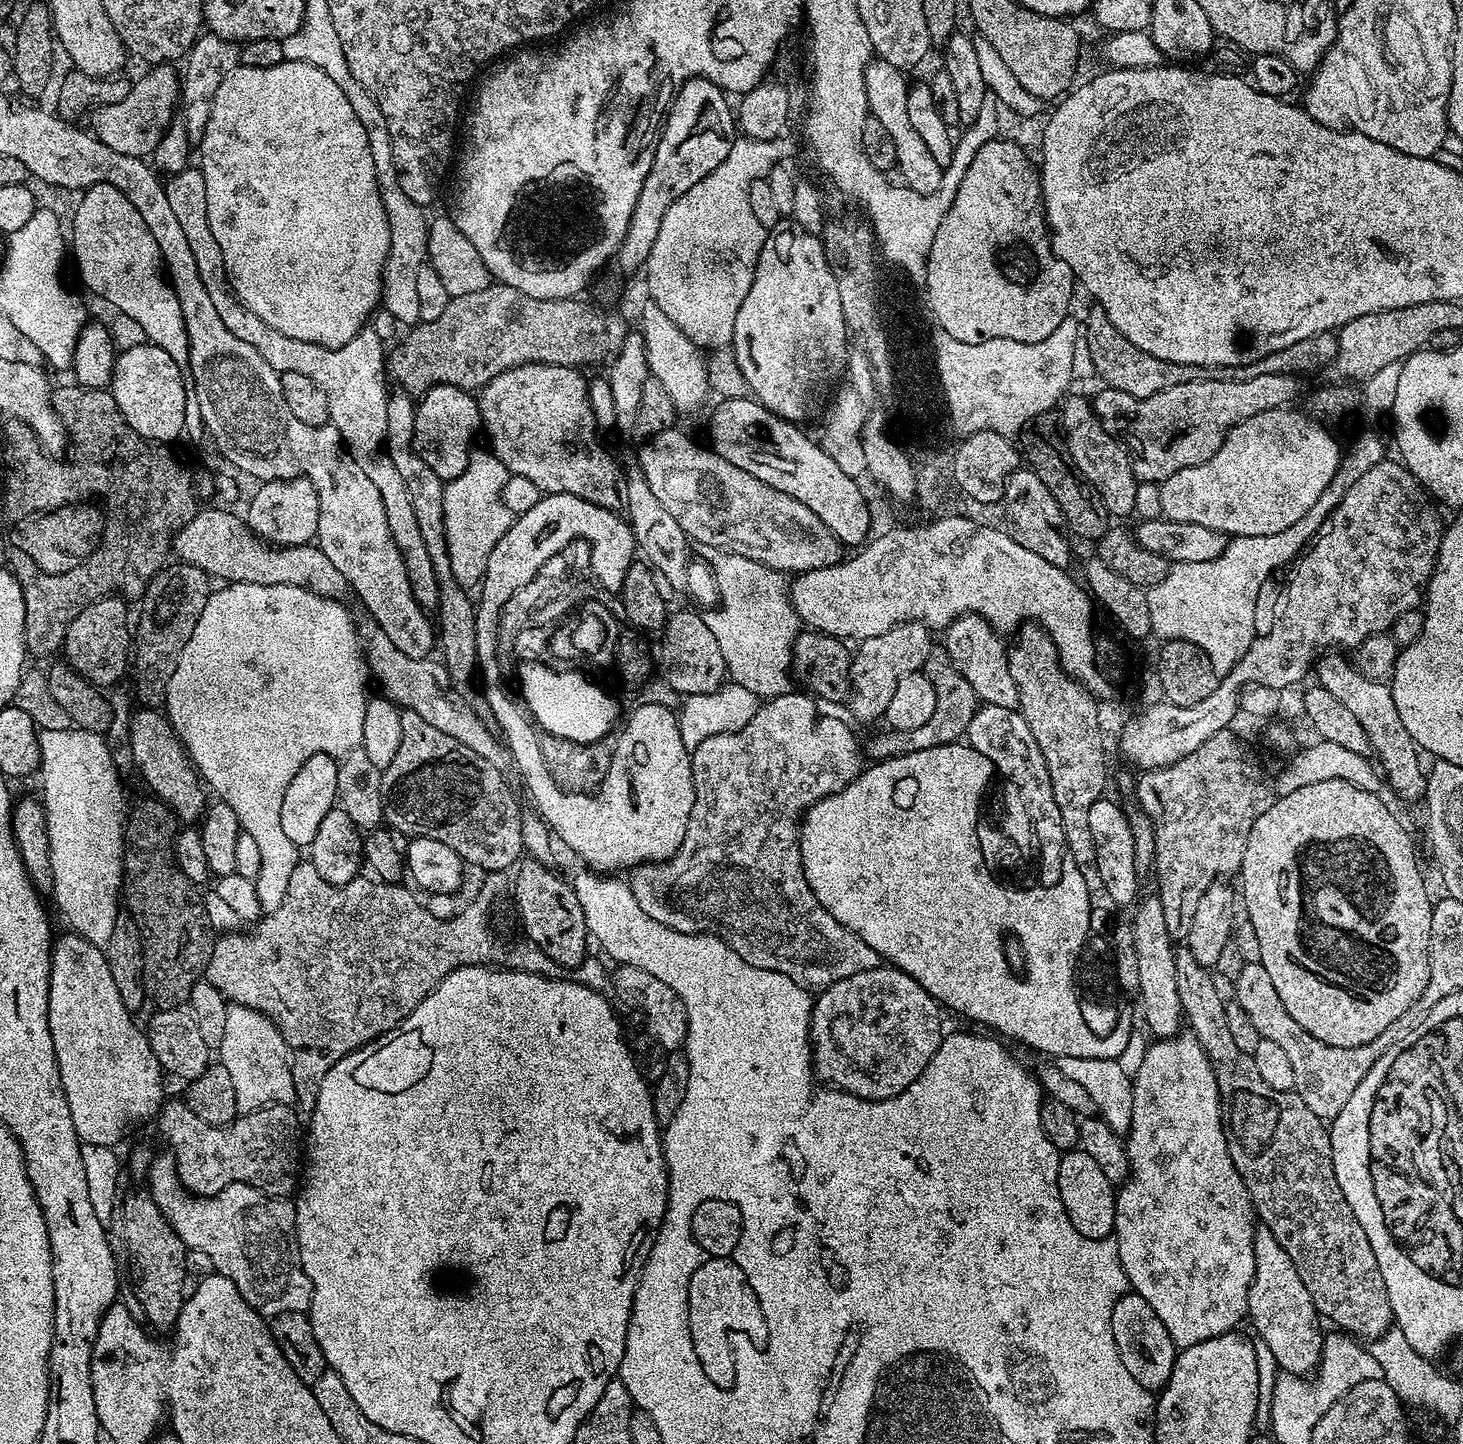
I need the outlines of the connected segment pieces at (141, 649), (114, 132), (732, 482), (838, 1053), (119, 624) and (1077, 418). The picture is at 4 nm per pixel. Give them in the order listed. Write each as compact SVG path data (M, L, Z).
M172 562L161 568L144 591L143 600L139 601L140 621L134 624L134 672L136 668L136 692L134 696L140 700L145 709L156 710L167 701L170 678L174 678L174 670L178 670L178 658L182 658L182 650L186 650L186 642L190 642L190 634L194 634L194 626L198 626L198 618L202 618L202 610L206 610L208 597L214 591L213 581L193 564Z
M153 65L144 76L129 87L126 98L120 102L107 104L95 109L89 117L93 135L112 150L120 154L130 154L140 159L155 153L167 129L169 129L178 110L182 94L179 71L173 65Z
M675 427L645 439L638 463L650 491L682 526L689 541L742 554L785 574L826 568L845 559L845 545L809 506L758 481L680 431Z
M901 968L862 970L823 989L812 1006L812 1067L817 1081L867 1100L902 1094L938 1050L941 1005Z
M104 596L96 600L66 630L66 638L62 649L63 659L82 678L91 684L105 686L116 684L130 668L130 620L128 624L128 608L121 597Z
M1067 397L1061 410L1064 448L1076 471L1097 490L1111 517L1131 517L1134 514L1135 495L1139 484L1133 473L1131 453L1101 422L1088 398Z

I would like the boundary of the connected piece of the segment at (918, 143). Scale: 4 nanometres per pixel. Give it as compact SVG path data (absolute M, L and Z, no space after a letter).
M879 58L873 59L871 64L865 67L866 98L868 99L868 110L871 116L878 118L894 141L894 154L896 155L896 168L900 172L899 179L910 190L914 190L923 196L934 194L942 186L944 169L930 158L930 150L918 130L914 130L913 123L906 111L906 98L908 97L909 81L904 81L905 73L901 69L890 66L890 62Z

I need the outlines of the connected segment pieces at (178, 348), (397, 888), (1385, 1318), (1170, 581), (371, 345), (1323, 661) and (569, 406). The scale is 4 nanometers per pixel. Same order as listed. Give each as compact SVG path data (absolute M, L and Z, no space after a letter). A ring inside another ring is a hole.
M96 183L85 189L77 201L70 224L70 248L74 250L74 260L83 284L96 296L110 304L115 311L124 313L141 323L149 343L154 343L174 358L181 370L189 364L189 335L186 334L185 318L178 296L166 277L163 256L158 242L142 214L117 187L109 183Z
M311 862L296 864L294 874L290 874L290 886L286 890L286 898L282 902L282 906L278 906L278 910L265 915L263 917L264 921L253 932L237 930L221 935L213 946L213 956L208 959L206 979L220 991L224 999L232 1004L241 1004L250 1010L260 1012L263 1016L269 1016L279 1028L281 1034L284 1035L284 1041L288 1043L288 1050L292 1058L292 1077L294 1078L294 1090L296 1091L296 1104L304 1110L311 1110L318 1102L318 1090L322 1086L322 1078L326 1078L326 1074L330 1071L330 1066L334 1066L342 1058L346 1058L352 1052L363 1048L365 1044L379 1041L385 1034L399 1029L404 1019L439 986L442 978L446 978L454 970L471 964L482 964L485 966L503 966L512 968L515 972L533 972L539 976L553 978L559 977L562 972L561 967L551 961L532 940L519 938L520 940L514 941L513 944L507 944L502 937L496 936L491 922L488 921L488 915L492 912L492 903L495 902L496 895L503 888L505 891L506 888L506 884L500 881L502 879L501 873L487 873L485 880L488 881L481 886L480 893L477 896L473 895L469 904L460 909L458 915L452 916L448 920L430 914L430 910L424 908L421 897L416 897L410 889L404 888L403 883L386 884L383 880L375 878L364 879L357 878L345 884L331 884L326 882L326 878L322 878L322 874L318 874L318 870L314 870Z
M1186 946L1176 948L1174 970L1178 978L1178 998L1182 998L1184 1007L1183 1017L1208 1055L1218 1082L1230 1158L1252 1199L1259 1223L1270 1229L1274 1238L1278 1238L1282 1250L1290 1254L1298 1274L1302 1274L1302 1282L1306 1282L1306 1290L1310 1290L1310 1298L1314 1298L1317 1312L1325 1321L1333 1320L1341 1333L1368 1342L1377 1340L1387 1334L1394 1324L1390 1298L1386 1282L1382 1282L1382 1270L1378 1270L1378 1258L1374 1258L1374 1250L1370 1250L1370 1238L1366 1238L1366 1230L1362 1230L1358 1218L1354 1218L1354 1210L1350 1210L1350 1202L1346 1202L1346 1194L1342 1194L1342 1186L1338 1186L1338 1178L1334 1174L1332 1138L1325 1121L1317 1118L1314 1110L1302 1102L1295 1090L1273 1090L1258 1075L1254 1058L1238 1050L1226 1026L1226 1000L1220 997L1217 977L1203 968Z
M1360 436L1353 442L1352 452L1345 451L1343 453L1340 469L1334 474L1334 478L1328 489L1322 494L1322 498L1318 498L1318 502L1314 502L1314 506L1310 506L1310 510L1306 510L1306 514L1302 514L1302 518L1298 518L1298 522L1294 522L1294 526L1282 530L1282 534L1231 537L1226 550L1222 550L1222 554L1218 554L1218 558L1210 558L1208 562L1172 564L1166 578L1162 578L1162 582L1153 584L1147 589L1152 636L1156 638L1160 636L1161 641L1194 642L1194 646L1199 646L1205 652L1206 658L1210 658L1210 666L1214 666L1214 670L1218 674L1231 670L1242 658L1242 654L1246 654L1246 650L1250 650L1252 641L1258 635L1256 603L1260 600L1260 591L1263 590L1264 583L1283 564L1291 565L1307 549L1317 533L1323 529L1328 517L1342 502L1346 490L1350 490L1350 486L1354 486L1354 482L1358 482L1358 478L1362 478L1362 474L1366 474L1366 470L1370 470L1370 466L1374 466L1384 459L1386 459L1384 444L1378 437Z
M189 166L183 172L178 172L167 177L164 184L166 198L170 201L170 207L178 218L178 223L182 225L182 234L186 234L186 242L190 245L190 251L194 254L194 262L198 266L198 274L202 278L202 286L206 286L206 294L210 294L210 299L214 301L214 307L218 309L218 318L230 330L230 334L235 334L237 338L242 338L242 342L254 346L266 362L275 372L293 372L303 374L310 378L310 382L322 386L326 390L326 398L330 401L330 422L338 430L340 437L344 439L346 451L362 466L362 471L374 482L378 494L382 494L382 507L386 510L386 526L390 526L390 534L398 546L398 550L404 559L408 581L412 587L412 597L420 603L420 607L425 610L432 610L439 605L440 587L434 574L434 566L430 562L430 553L426 550L426 542L422 542L422 530L418 530L418 518L414 518L414 510L410 506L410 494L406 491L406 485L402 482L398 470L394 470L394 462L390 462L387 451L384 449L384 435L386 434L386 402L388 401L389 389L384 389L386 385L386 348L380 341L378 333L372 326L361 328L360 333L350 342L346 342L337 348L327 348L318 346L314 342L298 342L298 338L286 338L274 330L274 326L266 326L254 310L250 310L232 293L232 284L226 274L224 265L224 255L218 246L218 238L214 238L214 230L210 230L210 218L206 214L206 178L201 174L199 167Z
M1325 654L1320 657L1314 668L1319 687L1330 690L1346 710L1351 710L1354 718L1366 730L1366 738L1370 742L1379 771L1383 779L1404 800L1423 801L1426 783L1425 765L1420 765L1422 753L1417 748L1414 738L1406 731L1402 718L1398 715L1398 706L1394 706L1394 694L1391 687L1383 680L1371 680L1354 667L1347 655ZM1380 759L1380 760L1379 760Z
M524 364L498 374L498 378L478 392L482 428L492 439L492 455L500 459L511 475L521 475L534 482L542 494L574 494L620 514L626 509L626 472L596 437L598 427L588 397L589 381L584 376L581 369L557 364Z

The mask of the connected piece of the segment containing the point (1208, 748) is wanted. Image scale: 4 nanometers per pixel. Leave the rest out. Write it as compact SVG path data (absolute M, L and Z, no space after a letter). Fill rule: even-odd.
M1234 733L1214 734L1194 754L1165 768L1141 771L1134 784L1135 799L1154 822L1154 892L1162 902L1166 930L1174 938L1187 937L1198 898L1221 878L1239 873L1250 826L1274 799L1270 776Z

